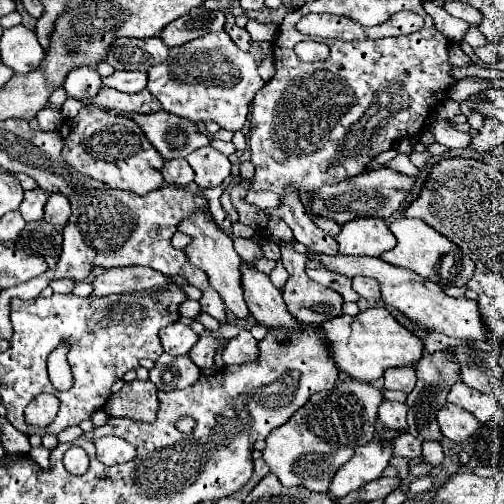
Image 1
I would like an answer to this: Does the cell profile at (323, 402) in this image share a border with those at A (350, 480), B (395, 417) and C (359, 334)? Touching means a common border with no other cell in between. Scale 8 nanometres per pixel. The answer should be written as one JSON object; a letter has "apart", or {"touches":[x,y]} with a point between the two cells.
{"A":{"touches":[348,460]},"B":{"touches":[377,413]},"C":{"touches":[360,381]}}

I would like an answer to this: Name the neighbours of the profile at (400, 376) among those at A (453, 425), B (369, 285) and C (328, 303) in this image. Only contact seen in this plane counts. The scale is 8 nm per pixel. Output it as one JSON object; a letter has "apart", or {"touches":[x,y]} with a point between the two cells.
{"A":"apart","B":"apart","C":"apart"}

